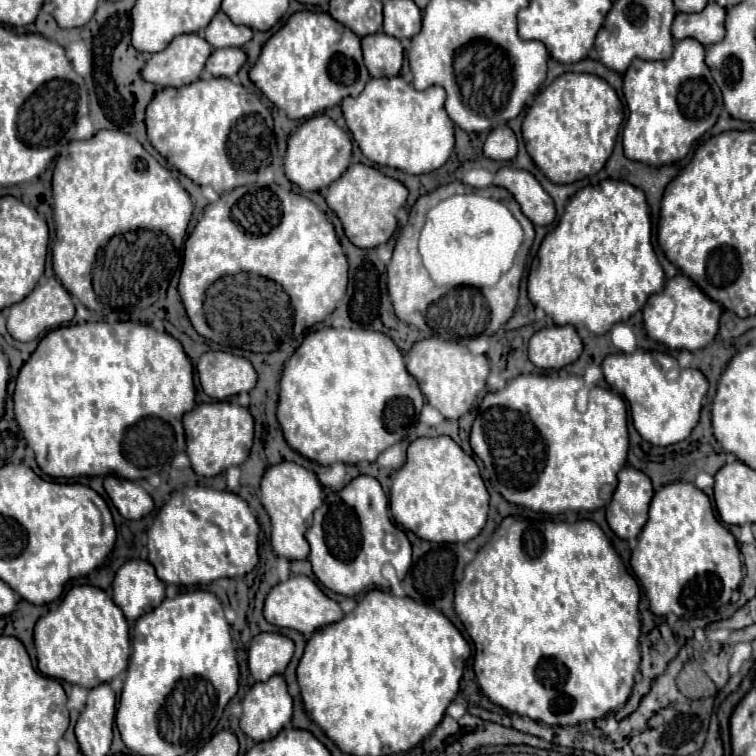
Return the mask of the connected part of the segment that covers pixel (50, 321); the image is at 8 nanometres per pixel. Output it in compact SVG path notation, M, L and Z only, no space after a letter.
M49 278L45 284L39 284L25 300L21 300L9 308L7 330L15 340L29 342L53 328L59 328L63 322L71 322L73 314L75 314L73 296L63 288L59 278Z

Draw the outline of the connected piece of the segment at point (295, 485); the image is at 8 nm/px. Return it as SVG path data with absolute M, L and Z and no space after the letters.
M281 462L269 466L261 480L261 504L265 506L273 522L271 546L275 554L289 560L305 560L309 554L309 542L305 540L305 532L313 524L313 512L323 504L323 488L315 472L295 462Z

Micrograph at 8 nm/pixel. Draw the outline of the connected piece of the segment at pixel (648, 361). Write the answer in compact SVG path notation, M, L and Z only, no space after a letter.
M635 350L631 354L611 354L601 364L603 376L629 404L633 426L643 440L655 446L669 446L685 440L699 422L701 402L709 382L697 368L679 368L671 354L655 350Z

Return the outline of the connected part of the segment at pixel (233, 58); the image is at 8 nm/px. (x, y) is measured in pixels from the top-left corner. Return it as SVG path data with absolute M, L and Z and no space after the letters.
M217 48L209 56L209 60L205 64L205 70L211 76L233 78L241 70L245 60L247 60L247 54L241 48Z

